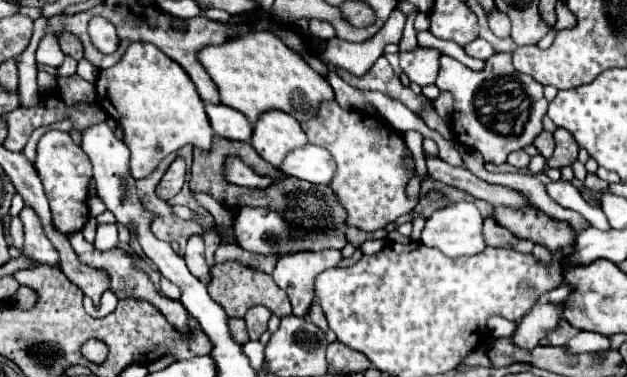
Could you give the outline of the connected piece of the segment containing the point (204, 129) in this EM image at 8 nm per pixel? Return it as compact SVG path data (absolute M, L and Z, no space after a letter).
M134 42L116 66L100 70L96 92L102 108L124 132L124 144L132 152L130 172L136 180L152 174L162 158L184 144L192 144L202 150L212 148L216 134L204 112L204 102L198 96L194 82L178 62L170 60L152 44Z

